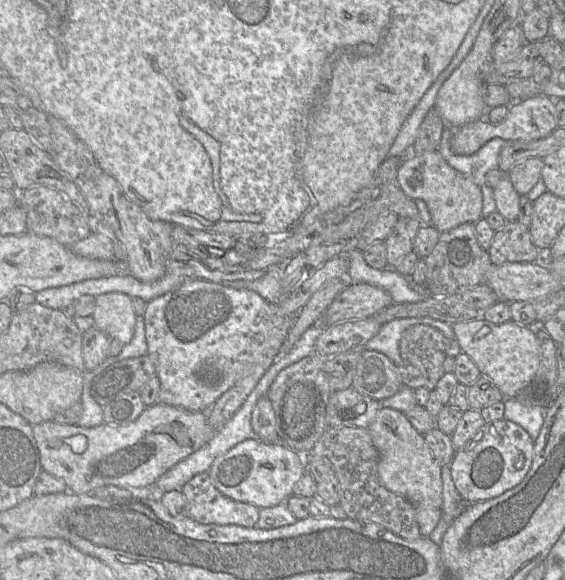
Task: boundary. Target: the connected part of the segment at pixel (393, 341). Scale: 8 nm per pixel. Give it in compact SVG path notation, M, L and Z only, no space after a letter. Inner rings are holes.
M407 317L393 319L383 324L379 332L363 347L365 350L378 351L386 355L396 366L402 366L403 360L399 351L399 343L403 332L417 324L429 325L441 331L446 337L456 339L453 324L445 323L432 317Z

